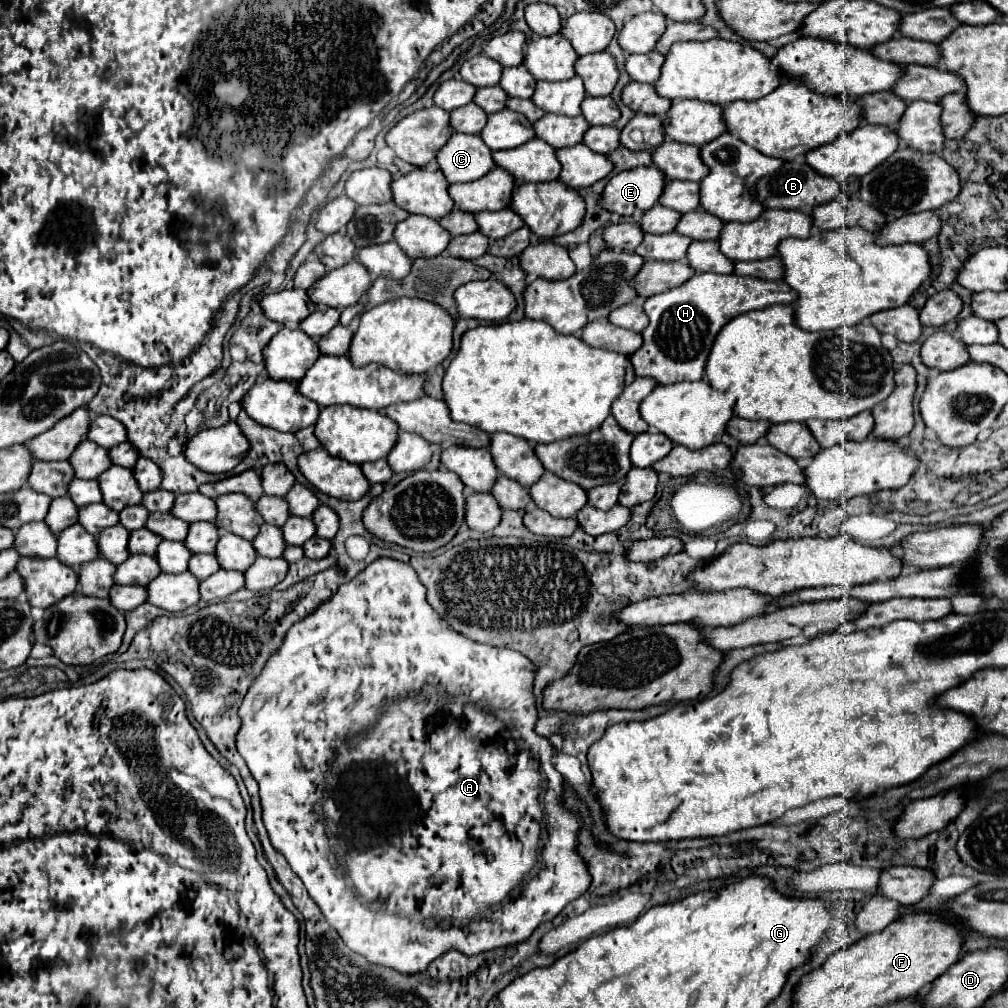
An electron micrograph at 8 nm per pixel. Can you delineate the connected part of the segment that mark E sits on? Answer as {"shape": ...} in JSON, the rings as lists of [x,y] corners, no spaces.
{"shape":[[[639,166],[635,170],[623,170],[605,186],[599,206],[619,216],[641,216],[657,204],[659,192],[665,188],[665,176],[655,172],[655,166]]]}

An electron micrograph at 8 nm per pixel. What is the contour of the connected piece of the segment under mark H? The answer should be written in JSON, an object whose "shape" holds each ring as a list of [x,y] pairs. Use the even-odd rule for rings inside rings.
{"shape":[[[711,272],[693,274],[685,284],[667,292],[655,294],[645,300],[643,308],[649,318],[647,328],[641,332],[643,344],[631,356],[637,376],[649,376],[657,384],[673,384],[683,380],[701,380],[709,348],[719,330],[739,314],[763,310],[773,304],[793,304],[795,292],[787,284],[755,280],[751,276],[715,276]]]}

